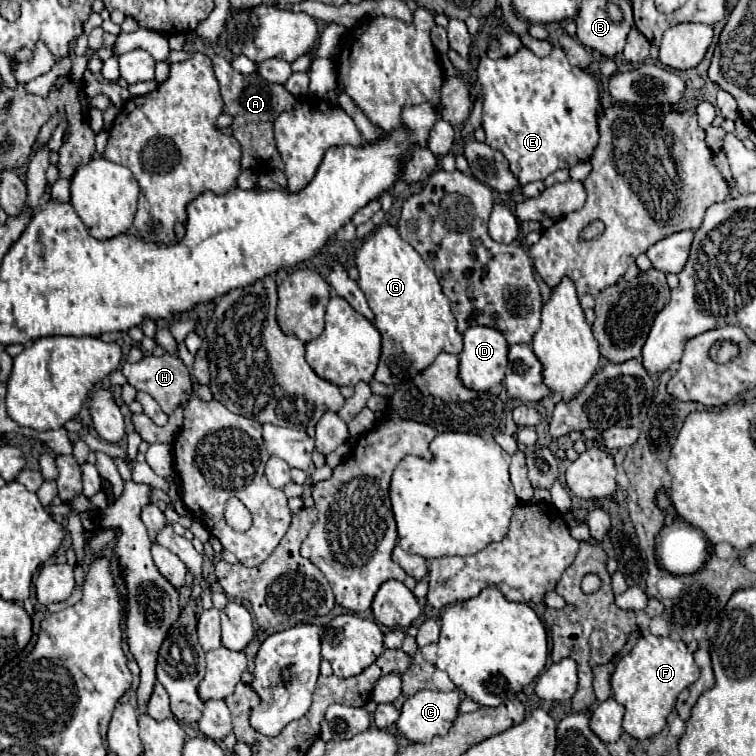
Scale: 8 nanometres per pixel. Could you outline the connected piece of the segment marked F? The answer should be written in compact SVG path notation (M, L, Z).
M644 633L634 649L616 663L612 675L612 697L626 709L622 723L624 731L634 739L650 739L658 735L664 729L666 717L674 709L680 691L692 685L698 675L700 669L682 641Z

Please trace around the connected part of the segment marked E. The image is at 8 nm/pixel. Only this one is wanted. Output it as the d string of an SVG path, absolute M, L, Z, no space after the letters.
M528 47L496 61L482 57L476 73L484 89L486 143L506 157L520 185L544 181L550 173L592 157L598 145L598 85L580 67L570 65L560 47L546 57L536 57Z

